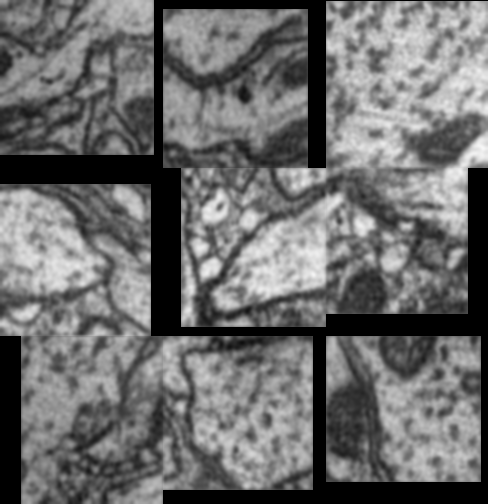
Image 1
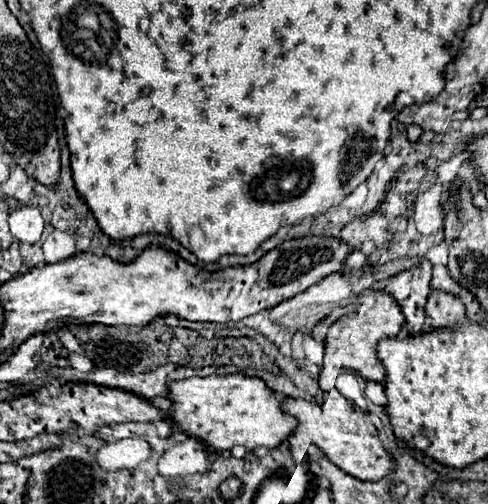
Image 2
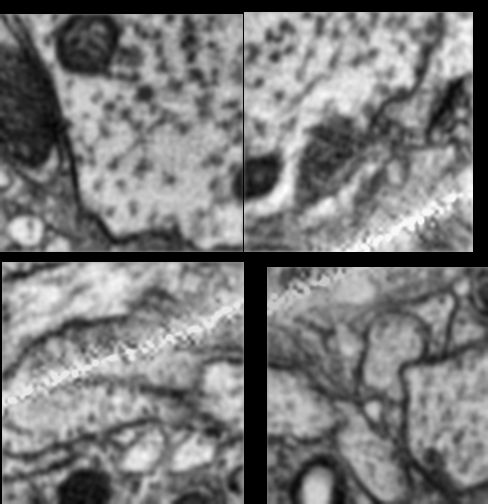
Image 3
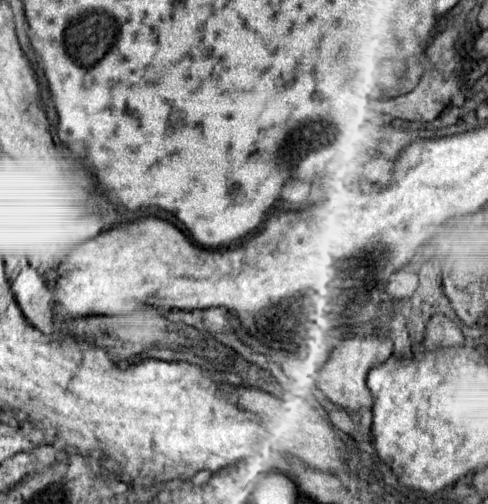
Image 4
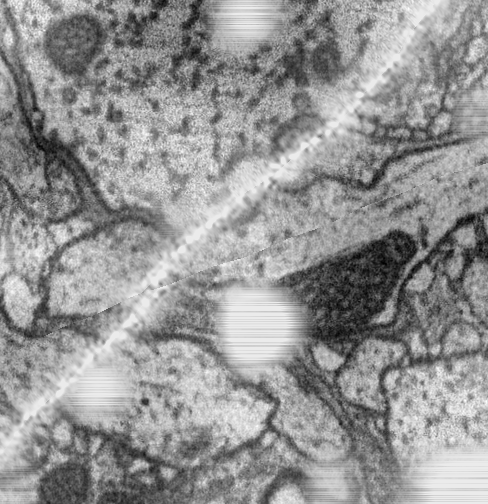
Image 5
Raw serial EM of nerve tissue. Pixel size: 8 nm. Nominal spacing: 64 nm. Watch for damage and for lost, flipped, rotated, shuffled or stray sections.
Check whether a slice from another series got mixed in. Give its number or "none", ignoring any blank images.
none

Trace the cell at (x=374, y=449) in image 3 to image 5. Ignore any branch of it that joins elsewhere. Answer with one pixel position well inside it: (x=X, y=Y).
(x=309, y=422)

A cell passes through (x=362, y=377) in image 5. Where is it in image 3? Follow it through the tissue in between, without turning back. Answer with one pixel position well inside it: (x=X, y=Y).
(x=397, y=338)

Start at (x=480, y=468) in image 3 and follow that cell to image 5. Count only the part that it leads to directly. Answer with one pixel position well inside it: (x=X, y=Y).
(x=450, y=420)

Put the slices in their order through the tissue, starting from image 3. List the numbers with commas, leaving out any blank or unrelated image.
3, 2, 1, 4, 5

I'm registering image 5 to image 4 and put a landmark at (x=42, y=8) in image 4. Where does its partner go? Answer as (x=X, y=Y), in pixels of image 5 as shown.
(x=25, y=11)

